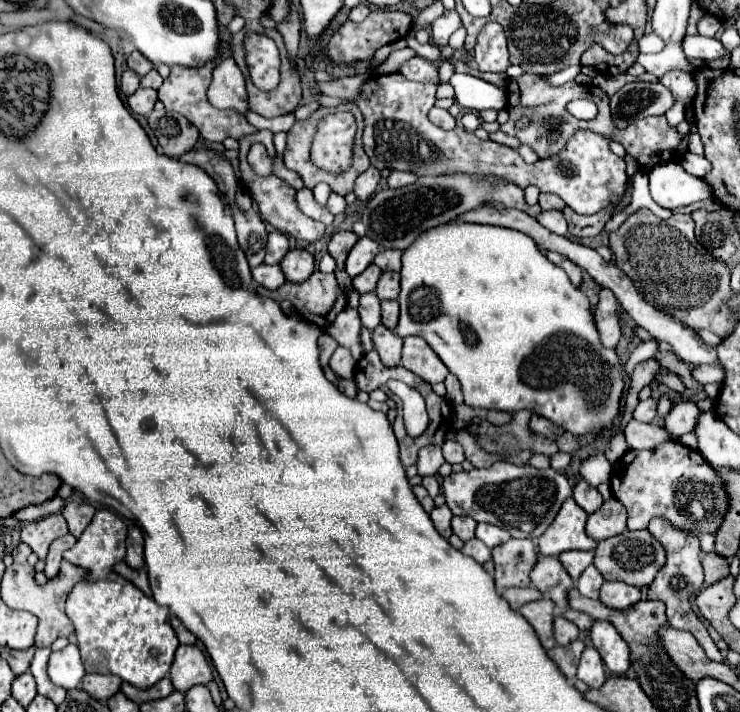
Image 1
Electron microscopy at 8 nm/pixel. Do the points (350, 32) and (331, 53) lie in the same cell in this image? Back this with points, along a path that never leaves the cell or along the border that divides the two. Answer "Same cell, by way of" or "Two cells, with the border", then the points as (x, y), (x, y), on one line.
Same cell, by way of (343, 45)

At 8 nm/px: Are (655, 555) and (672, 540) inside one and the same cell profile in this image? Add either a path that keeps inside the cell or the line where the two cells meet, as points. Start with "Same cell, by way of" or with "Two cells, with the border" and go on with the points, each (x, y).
Two cells, with the border (648, 528), (650, 533), (664, 546), (667, 557), (666, 564), (648, 587)

